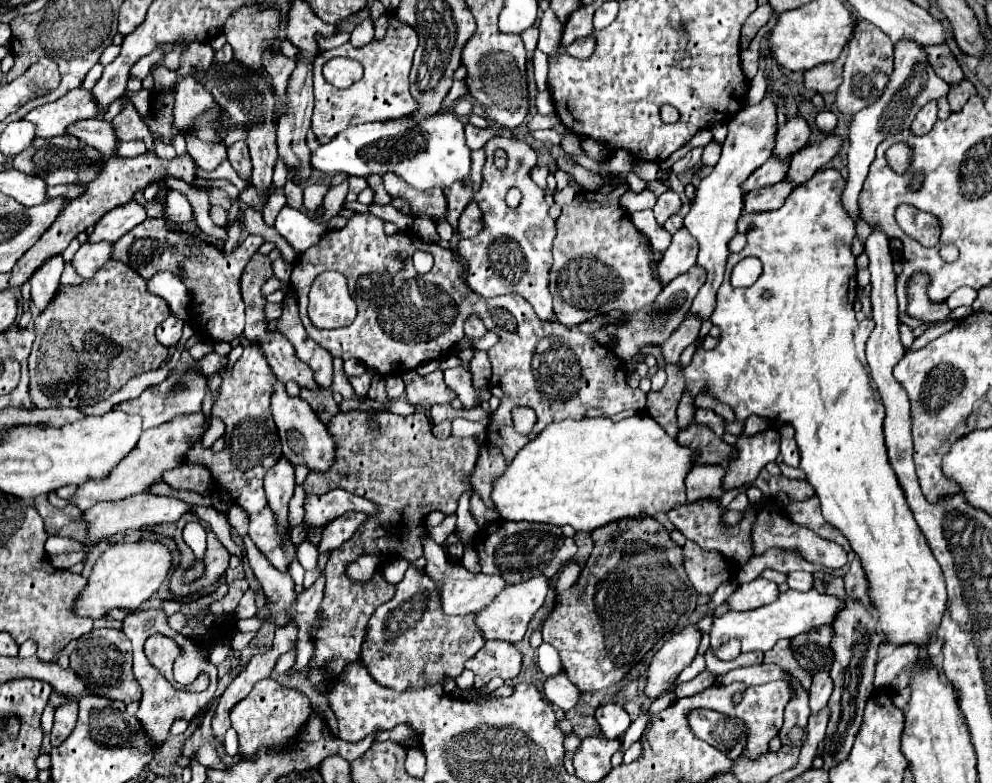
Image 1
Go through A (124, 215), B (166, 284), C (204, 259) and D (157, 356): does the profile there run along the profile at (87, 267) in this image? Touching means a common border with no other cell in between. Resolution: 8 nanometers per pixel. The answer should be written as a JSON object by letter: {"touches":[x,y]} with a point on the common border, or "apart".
{"A":{"touches":[102,240]},"B":"apart","C":{"touches":[111,252]},"D":{"touches":[98,270]}}

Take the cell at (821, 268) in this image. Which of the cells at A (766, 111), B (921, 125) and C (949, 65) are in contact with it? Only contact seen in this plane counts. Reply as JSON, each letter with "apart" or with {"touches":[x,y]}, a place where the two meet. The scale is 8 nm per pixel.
{"A":{"touches":[720,285]},"B":"apart","C":"apart"}

